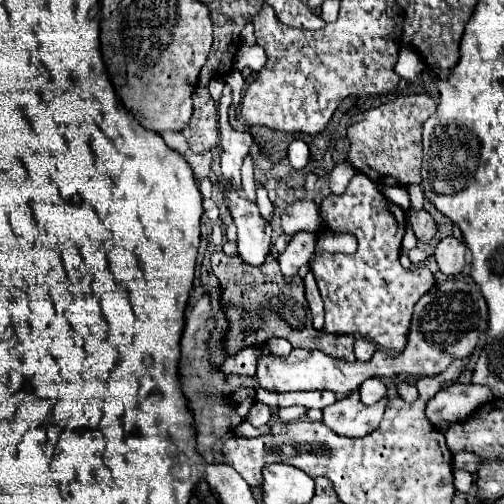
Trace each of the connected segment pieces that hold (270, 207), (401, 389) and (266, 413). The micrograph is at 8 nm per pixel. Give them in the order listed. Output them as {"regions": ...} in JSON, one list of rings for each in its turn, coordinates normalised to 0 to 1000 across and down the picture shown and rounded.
{"regions":[[[[508,363],[508,407],[512,407],[512,415],[516,415],[516,427],[520,427],[520,435],[528,435],[528,438],[536,438],[540,435],[540,427],[544,427],[544,403],[532,395],[532,383],[528,383],[528,375],[516,367],[516,363]]],[[[794,760],[794,764],[790,764],[790,780],[794,780],[794,788],[798,788],[798,792],[806,792],[810,800],[817,800],[817,796],[825,796],[825,792],[829,792],[829,772],[825,772],[825,764]]],[[[504,800],[504,812],[496,815],[492,835],[496,835],[504,847],[520,847],[520,843],[528,843],[528,839],[536,835],[536,827],[540,827],[540,815],[536,815],[532,804],[524,804],[524,800]]]]}

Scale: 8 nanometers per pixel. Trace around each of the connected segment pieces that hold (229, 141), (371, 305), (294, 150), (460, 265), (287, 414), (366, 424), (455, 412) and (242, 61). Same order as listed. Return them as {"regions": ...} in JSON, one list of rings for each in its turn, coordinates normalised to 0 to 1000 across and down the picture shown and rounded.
{"regions":[[[[456,169],[444,173],[444,185],[437,192],[433,208],[433,252],[437,252],[437,288],[440,288],[440,308],[437,308],[437,327],[440,327],[440,347],[448,359],[464,371],[476,375],[476,327],[484,312],[492,308],[504,276],[496,264],[464,260],[460,248],[452,244],[452,216],[460,208],[460,177]]],[[[706,343],[687,371],[679,387],[655,383],[651,391],[639,395],[631,407],[635,435],[647,458],[655,462],[694,462],[710,474],[710,494],[698,506],[687,502],[619,502],[611,530],[627,550],[635,585],[643,593],[643,617],[647,617],[647,641],[643,657],[647,661],[679,661],[679,665],[714,665],[722,673],[742,677],[750,688],[778,692],[798,700],[810,681],[810,657],[813,657],[813,637],[821,621],[821,605],[829,593],[849,581],[853,573],[865,569],[865,550],[853,534],[802,534],[794,526],[794,494],[798,494],[798,474],[806,462],[806,423],[770,399],[754,375],[718,343]]],[[[583,276],[571,288],[571,312],[575,312],[579,331],[603,331],[611,323],[611,288],[595,276]]],[[[897,466],[881,470],[857,502],[857,510],[865,514],[865,522],[869,522],[869,530],[881,546],[913,542],[925,526],[921,506],[925,506],[925,486],[917,478],[909,478],[905,470],[897,470]]],[[[567,808],[567,812],[552,812],[552,823],[563,835],[587,835],[587,831],[599,831],[607,815],[611,815],[607,808]]],[[[702,776],[643,812],[643,843],[683,867],[726,867],[754,843],[766,804],[770,788],[730,808],[714,796],[714,780]]],[[[897,760],[877,768],[849,800],[845,800],[845,827],[857,843],[873,847],[877,835],[909,839],[925,835],[940,812],[956,808],[964,796],[976,792],[972,772],[940,760]]],[[[480,89],[472,109],[468,109],[468,137],[484,137],[496,133],[500,141],[516,141],[528,125],[528,105],[516,89]]]]}

